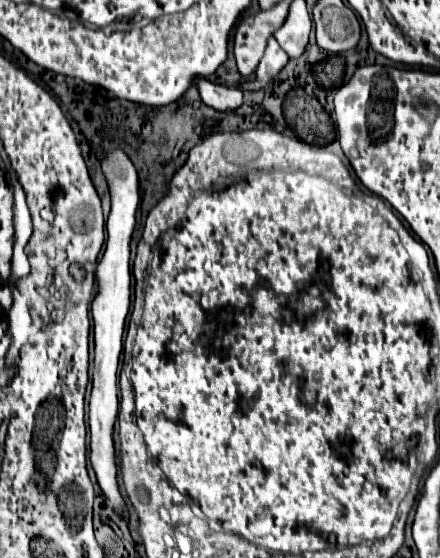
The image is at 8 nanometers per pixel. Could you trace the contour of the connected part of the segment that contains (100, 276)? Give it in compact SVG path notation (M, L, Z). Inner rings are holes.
M115 148L101 160L105 178L111 188L111 214L107 220L107 246L105 254L97 266L97 280L99 292L91 304L93 312L93 334L95 334L95 358L93 358L93 390L89 400L89 460L95 470L97 482L105 496L105 506L111 508L123 522L129 520L125 500L119 492L117 484L117 460L115 460L115 442L113 442L113 426L119 408L119 378L117 378L117 364L123 346L123 326L125 316L129 312L129 242L135 228L135 212L139 206L139 180L129 156Z

